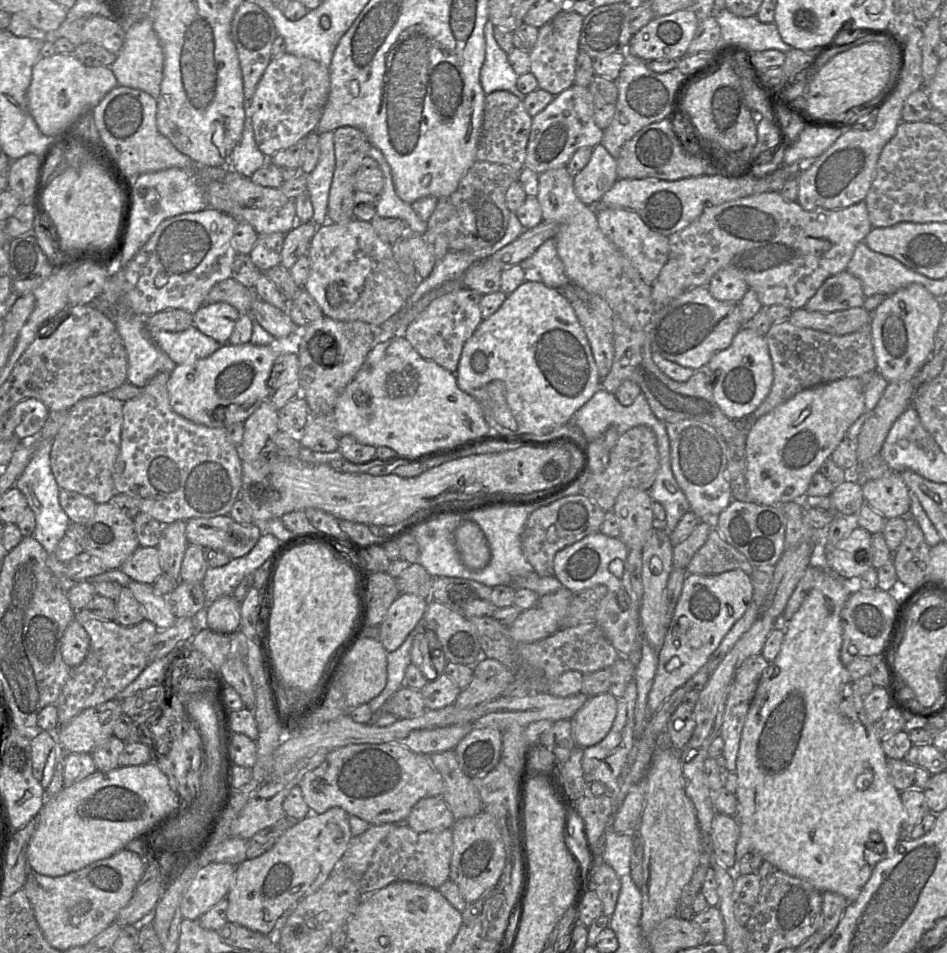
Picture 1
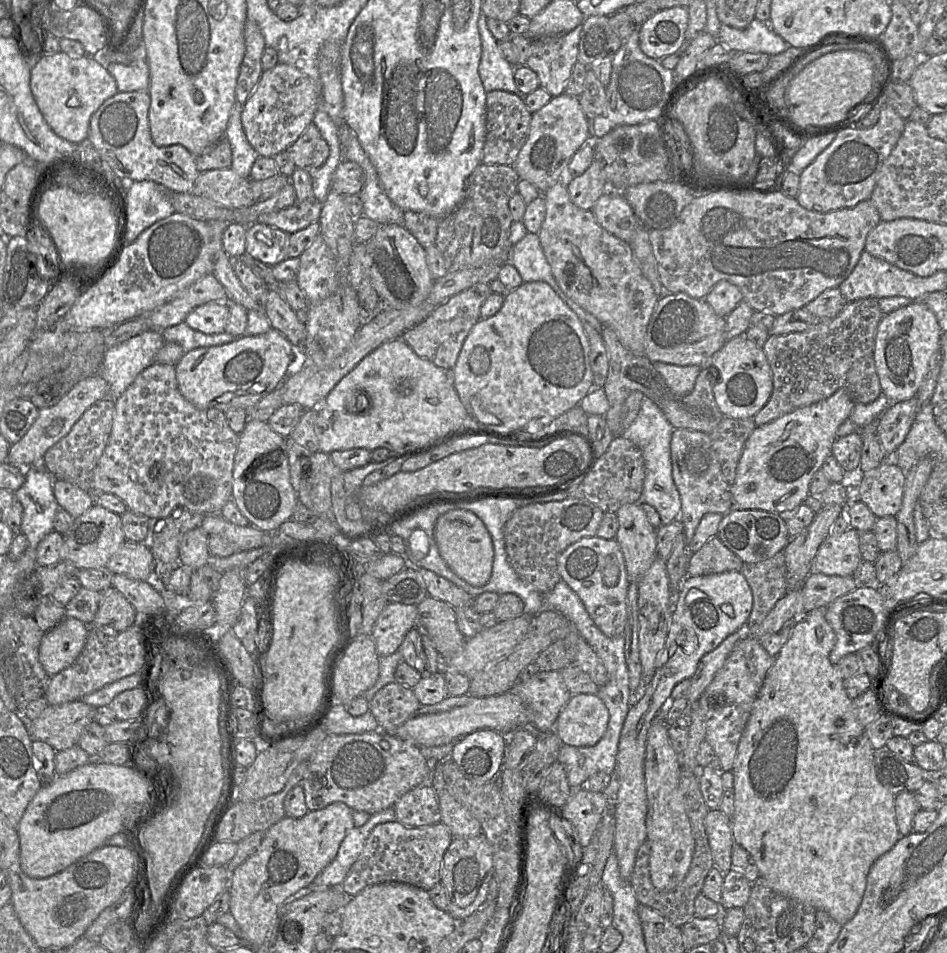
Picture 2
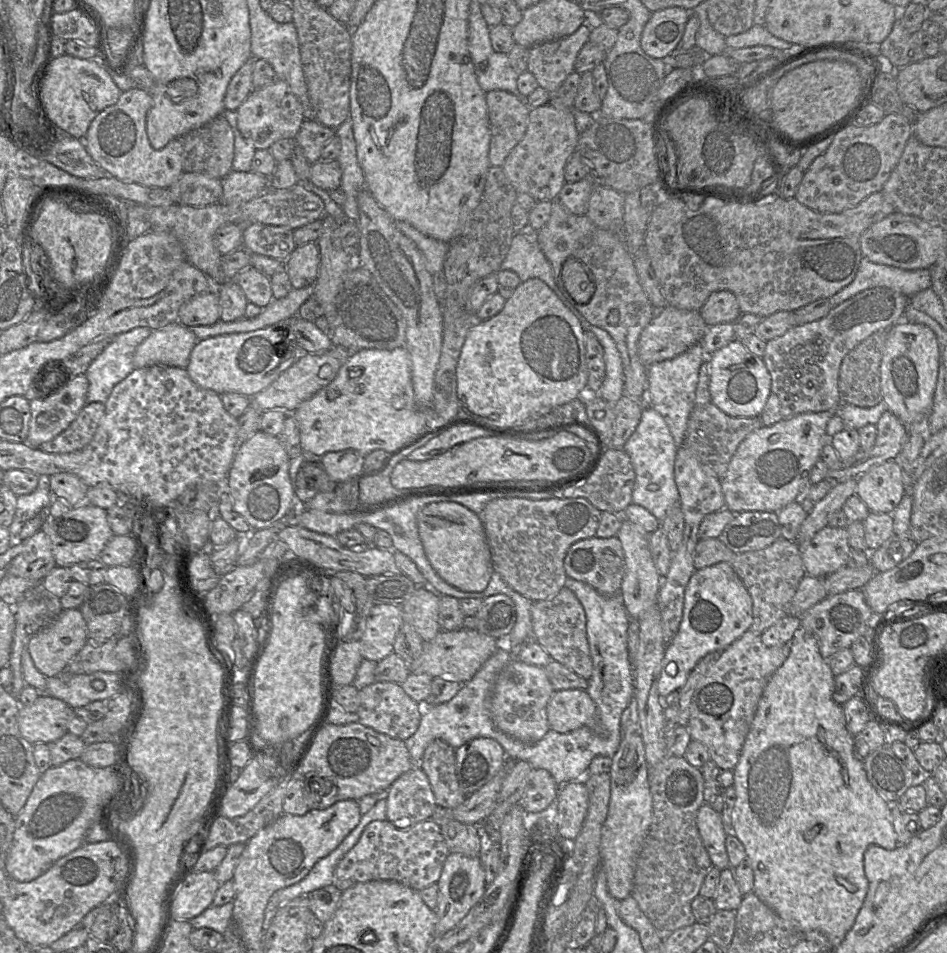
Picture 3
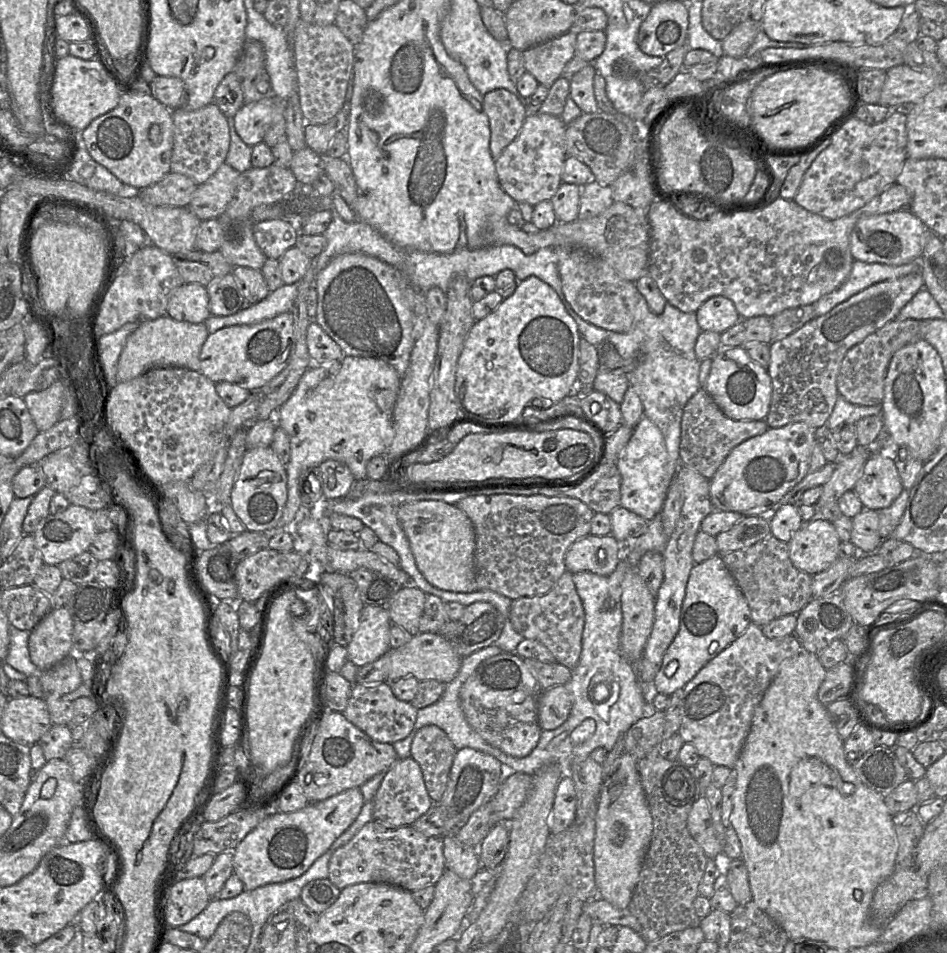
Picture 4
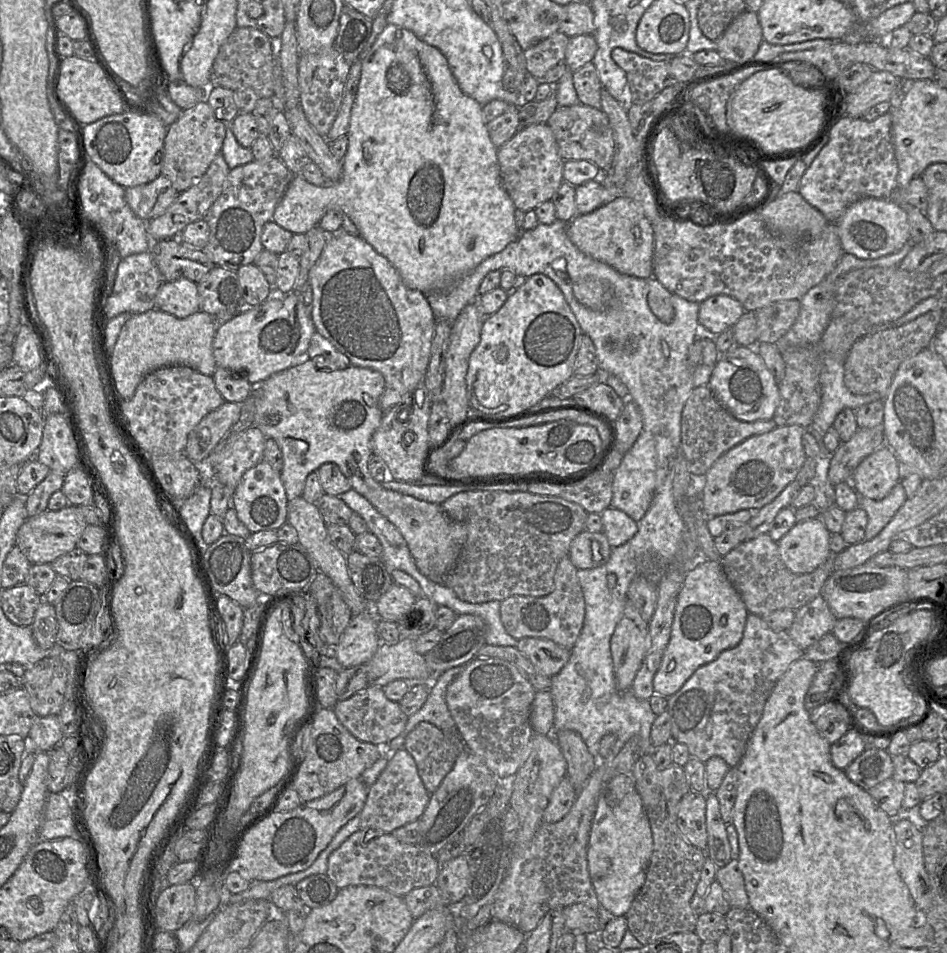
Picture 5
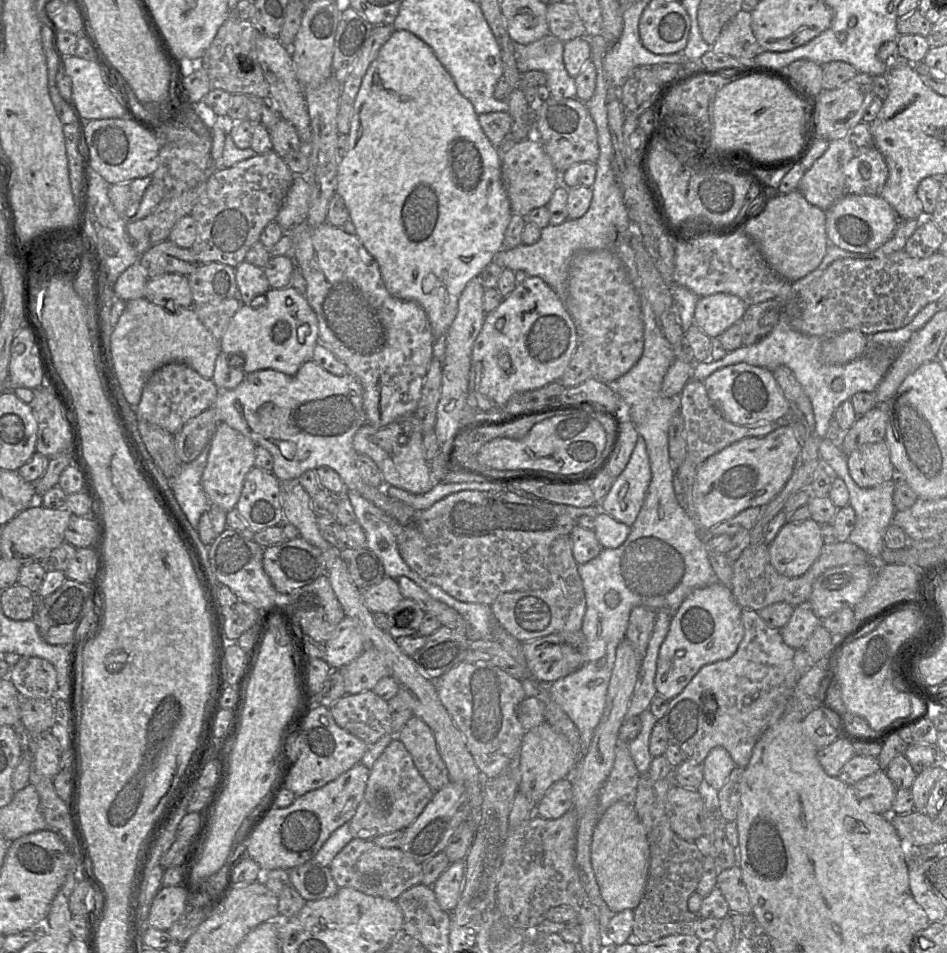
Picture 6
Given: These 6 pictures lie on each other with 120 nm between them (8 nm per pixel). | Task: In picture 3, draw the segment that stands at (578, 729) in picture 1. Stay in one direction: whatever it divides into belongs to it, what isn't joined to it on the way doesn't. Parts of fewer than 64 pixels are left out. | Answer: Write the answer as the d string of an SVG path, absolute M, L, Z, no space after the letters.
M556 690L551 696L546 714L550 729L559 733L569 733L588 727L598 736L606 737L596 703L586 690Z

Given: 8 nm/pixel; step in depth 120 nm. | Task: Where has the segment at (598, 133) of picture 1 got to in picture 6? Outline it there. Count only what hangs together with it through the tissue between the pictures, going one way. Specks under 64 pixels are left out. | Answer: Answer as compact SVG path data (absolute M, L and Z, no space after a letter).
M530 136L501 155L501 176L512 214L527 216L533 209L547 206L558 187L558 171L539 140Z

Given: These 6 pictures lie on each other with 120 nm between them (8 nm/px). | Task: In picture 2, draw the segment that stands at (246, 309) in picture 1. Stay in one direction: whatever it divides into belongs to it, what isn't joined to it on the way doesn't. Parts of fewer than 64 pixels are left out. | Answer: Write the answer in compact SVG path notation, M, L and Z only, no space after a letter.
M213 274L205 275L170 301L142 317L151 329L163 329L183 322L197 306L208 302L227 302L226 291Z

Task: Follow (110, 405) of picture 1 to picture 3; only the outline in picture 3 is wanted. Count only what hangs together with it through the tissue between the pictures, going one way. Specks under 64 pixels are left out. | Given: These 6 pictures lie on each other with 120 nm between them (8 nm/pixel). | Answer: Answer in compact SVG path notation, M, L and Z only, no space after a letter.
M105 403L85 404L75 420L58 436L38 448L46 453L70 453L88 445L105 414Z

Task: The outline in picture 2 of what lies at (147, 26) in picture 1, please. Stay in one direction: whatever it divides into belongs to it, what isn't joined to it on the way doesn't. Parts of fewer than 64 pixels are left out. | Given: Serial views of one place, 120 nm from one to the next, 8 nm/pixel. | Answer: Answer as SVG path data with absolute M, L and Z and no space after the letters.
M145 47L135 48L130 54L132 55L133 60L130 65L110 62L105 63L105 68L115 79L119 92L148 91L150 85L150 73Z

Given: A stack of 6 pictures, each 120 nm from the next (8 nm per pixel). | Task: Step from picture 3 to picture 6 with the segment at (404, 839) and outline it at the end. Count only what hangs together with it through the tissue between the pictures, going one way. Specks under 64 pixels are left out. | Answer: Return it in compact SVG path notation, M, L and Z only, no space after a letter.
M354 838L332 860L331 875L339 888L352 887L367 895L396 900L403 892L421 884L421 863L400 848L381 848L373 840Z

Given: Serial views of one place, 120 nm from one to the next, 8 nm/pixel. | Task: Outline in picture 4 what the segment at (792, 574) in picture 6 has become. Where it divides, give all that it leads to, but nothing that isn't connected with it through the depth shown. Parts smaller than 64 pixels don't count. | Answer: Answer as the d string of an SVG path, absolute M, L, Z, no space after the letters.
M816 516L803 521L788 542L793 565L809 575L828 569L838 558L841 541L833 523Z

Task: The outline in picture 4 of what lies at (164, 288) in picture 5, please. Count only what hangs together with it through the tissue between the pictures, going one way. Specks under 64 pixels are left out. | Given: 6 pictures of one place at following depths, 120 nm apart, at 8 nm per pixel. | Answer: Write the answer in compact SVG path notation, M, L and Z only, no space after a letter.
M183 283L170 295L166 315L177 321L203 323L211 314L205 286Z

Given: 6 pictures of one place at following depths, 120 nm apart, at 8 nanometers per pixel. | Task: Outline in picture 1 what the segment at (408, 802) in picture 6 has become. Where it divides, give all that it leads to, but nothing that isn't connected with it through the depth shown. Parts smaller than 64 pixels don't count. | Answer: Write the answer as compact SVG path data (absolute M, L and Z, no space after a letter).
M441 796L419 800L406 820L408 826L416 832L439 832L450 829L456 821Z

